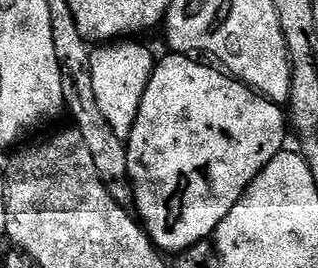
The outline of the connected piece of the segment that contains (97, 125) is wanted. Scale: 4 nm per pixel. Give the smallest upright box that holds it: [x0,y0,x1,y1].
[63,55,133,208]

